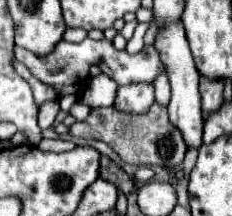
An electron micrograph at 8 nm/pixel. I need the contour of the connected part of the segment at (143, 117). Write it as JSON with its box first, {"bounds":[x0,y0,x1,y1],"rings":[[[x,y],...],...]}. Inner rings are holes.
{"bounds":[70,102,186,166],"rings":[[[154,102],[146,114],[128,114],[116,108],[92,108],[88,118],[70,126],[70,136],[102,140],[116,150],[116,154],[134,166],[178,166],[186,154],[182,132],[174,128],[166,116],[166,106]]]}

